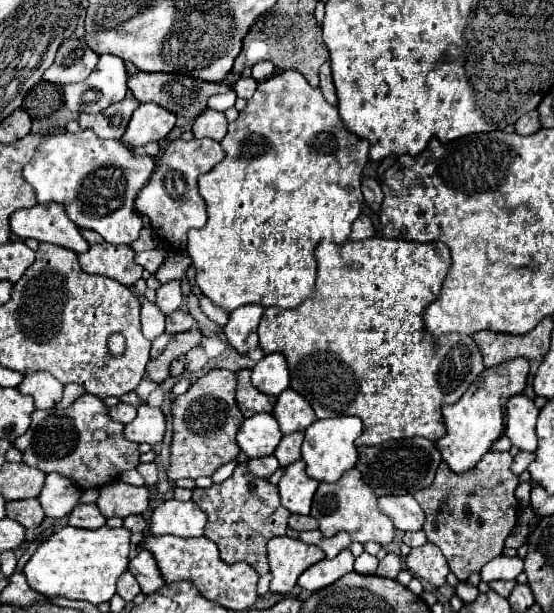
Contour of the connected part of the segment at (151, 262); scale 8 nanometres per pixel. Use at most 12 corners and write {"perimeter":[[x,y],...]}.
{"perimeter":[[159,249],[135,255],[135,261],[149,273],[155,273],[163,263]]}

